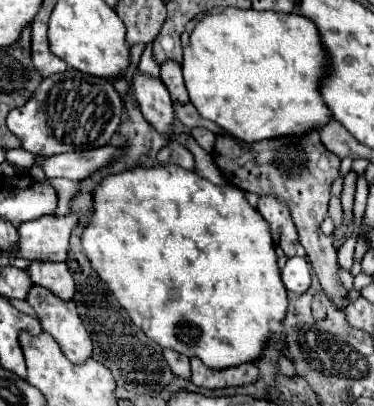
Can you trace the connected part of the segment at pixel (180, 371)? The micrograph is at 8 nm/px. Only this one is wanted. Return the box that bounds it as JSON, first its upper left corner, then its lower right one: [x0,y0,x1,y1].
[164,349,190,379]

